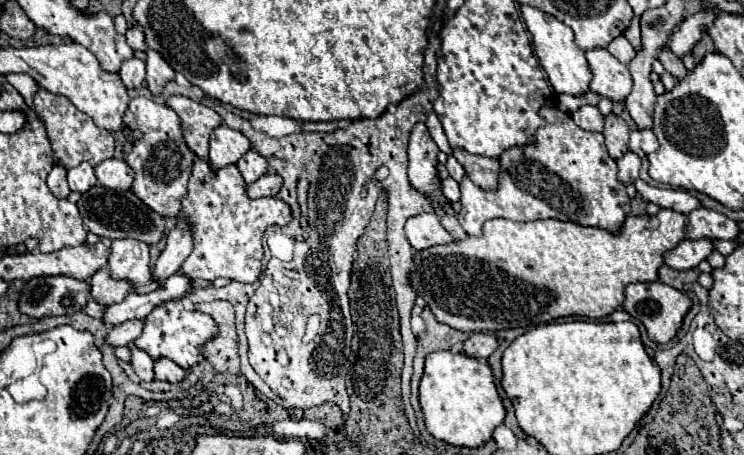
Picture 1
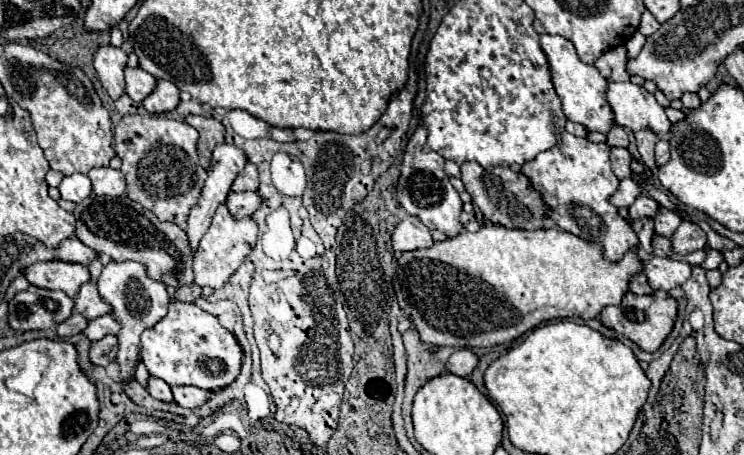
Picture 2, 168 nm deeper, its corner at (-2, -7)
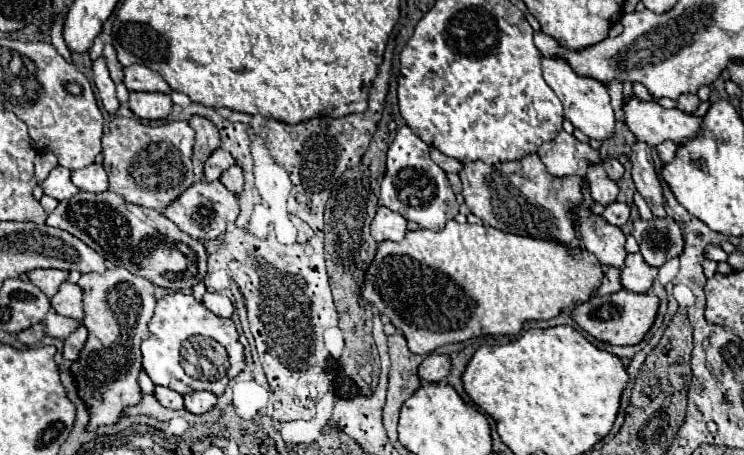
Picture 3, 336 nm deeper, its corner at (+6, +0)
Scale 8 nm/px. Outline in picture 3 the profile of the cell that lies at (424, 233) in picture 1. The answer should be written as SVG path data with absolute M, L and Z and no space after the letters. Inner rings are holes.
M384 206L378 208L378 212L372 220L372 236L376 242L384 242L384 240L400 242L406 234L408 234L406 220L400 214L396 214Z

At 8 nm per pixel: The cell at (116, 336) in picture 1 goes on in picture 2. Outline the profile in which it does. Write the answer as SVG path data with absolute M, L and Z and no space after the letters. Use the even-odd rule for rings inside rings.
M106 335L100 341L92 343L92 347L90 347L90 361L94 365L108 367L114 357L116 357L116 337L114 335Z

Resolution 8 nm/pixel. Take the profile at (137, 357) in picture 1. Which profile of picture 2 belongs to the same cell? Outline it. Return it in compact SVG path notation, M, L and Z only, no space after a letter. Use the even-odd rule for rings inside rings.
M150 377L150 381L148 381L146 389L148 389L148 393L150 393L154 399L160 399L160 401L168 401L168 403L172 403L172 401L174 401L172 389L170 389L170 387L168 387L168 383L164 383L162 379Z

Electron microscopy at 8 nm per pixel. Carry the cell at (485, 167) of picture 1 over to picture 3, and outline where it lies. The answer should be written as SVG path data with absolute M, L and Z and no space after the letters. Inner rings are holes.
M528 154L522 160L502 162L498 166L486 166L484 162L464 162L458 176L462 180L462 196L470 212L482 218L484 224L512 234L558 240L566 246L570 246L576 238L568 208L582 202L582 180L578 176L552 178L536 154Z

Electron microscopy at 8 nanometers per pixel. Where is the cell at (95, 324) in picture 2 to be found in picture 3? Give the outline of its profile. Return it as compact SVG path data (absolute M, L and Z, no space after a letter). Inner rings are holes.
M52 310L46 314L44 324L46 324L44 332L46 332L48 336L56 336L56 338L64 338L64 336L68 336L68 332L72 332L72 328L82 326L80 320L72 320L72 318L68 318L68 316L60 316L60 314L52 312Z

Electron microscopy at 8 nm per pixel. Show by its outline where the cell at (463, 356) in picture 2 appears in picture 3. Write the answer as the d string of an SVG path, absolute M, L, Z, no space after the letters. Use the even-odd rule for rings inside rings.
M434 352L434 354L428 354L426 360L420 364L418 376L420 380L426 380L426 382L442 382L450 374L450 368L452 368L450 356Z

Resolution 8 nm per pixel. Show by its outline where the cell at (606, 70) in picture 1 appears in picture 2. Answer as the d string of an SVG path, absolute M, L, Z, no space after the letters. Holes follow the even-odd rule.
M608 83L608 103L614 111L616 123L632 131L648 129L658 137L670 135L670 119L654 95L634 83Z

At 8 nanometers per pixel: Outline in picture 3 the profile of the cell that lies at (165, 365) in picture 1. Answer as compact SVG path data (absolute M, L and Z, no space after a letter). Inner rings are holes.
M190 392L188 396L184 396L184 406L186 410L194 412L194 414L204 414L208 412L212 406L216 404L216 396L212 392Z

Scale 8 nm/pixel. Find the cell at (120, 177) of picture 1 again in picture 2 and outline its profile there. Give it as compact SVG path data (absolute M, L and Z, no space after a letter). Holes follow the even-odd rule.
M110 167L92 169L92 171L88 171L88 177L92 181L92 191L96 195L114 197L114 195L122 195L124 189L126 189L124 175L116 169L110 169Z

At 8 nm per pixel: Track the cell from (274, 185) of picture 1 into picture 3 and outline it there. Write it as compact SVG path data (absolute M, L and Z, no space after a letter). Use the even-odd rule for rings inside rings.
M216 180L210 184L208 182L194 182L180 198L176 198L176 202L172 206L166 208L164 216L170 218L188 236L200 240L200 238L220 236L226 230L226 226L236 220L238 212L240 212L238 196L234 192L228 192L228 188L224 188L224 184L220 184L220 180Z

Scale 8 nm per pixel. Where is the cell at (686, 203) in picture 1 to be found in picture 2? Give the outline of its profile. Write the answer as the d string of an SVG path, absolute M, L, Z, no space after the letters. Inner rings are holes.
M640 195L628 207L628 217L630 217L630 221L638 221L638 219L644 219L644 217L654 217L656 211L658 211L658 203L648 195Z

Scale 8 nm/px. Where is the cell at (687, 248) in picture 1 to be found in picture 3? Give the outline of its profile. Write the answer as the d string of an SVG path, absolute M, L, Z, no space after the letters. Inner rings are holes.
M640 252L626 256L626 264L622 268L622 286L626 290L648 292L656 276L658 276L658 268L644 264L644 258L640 256Z

